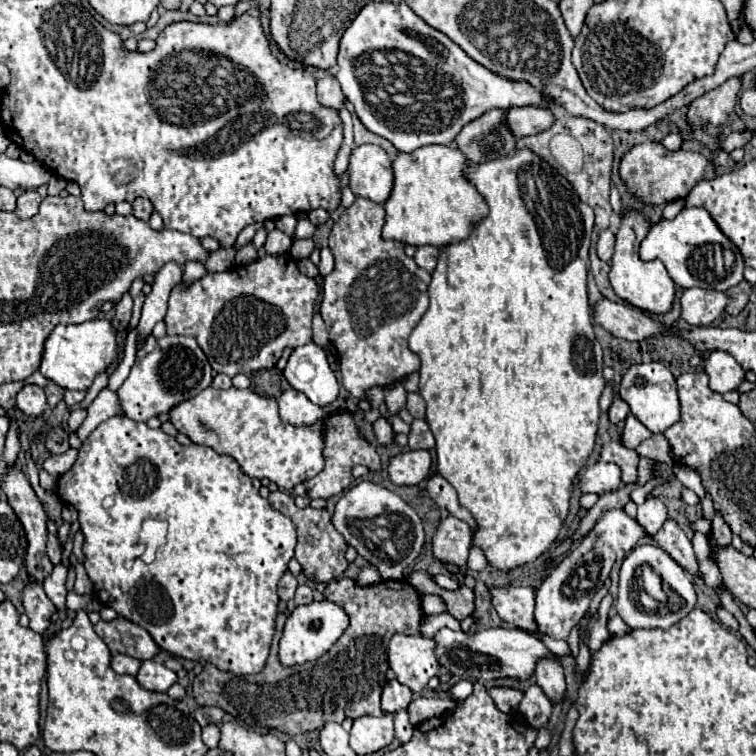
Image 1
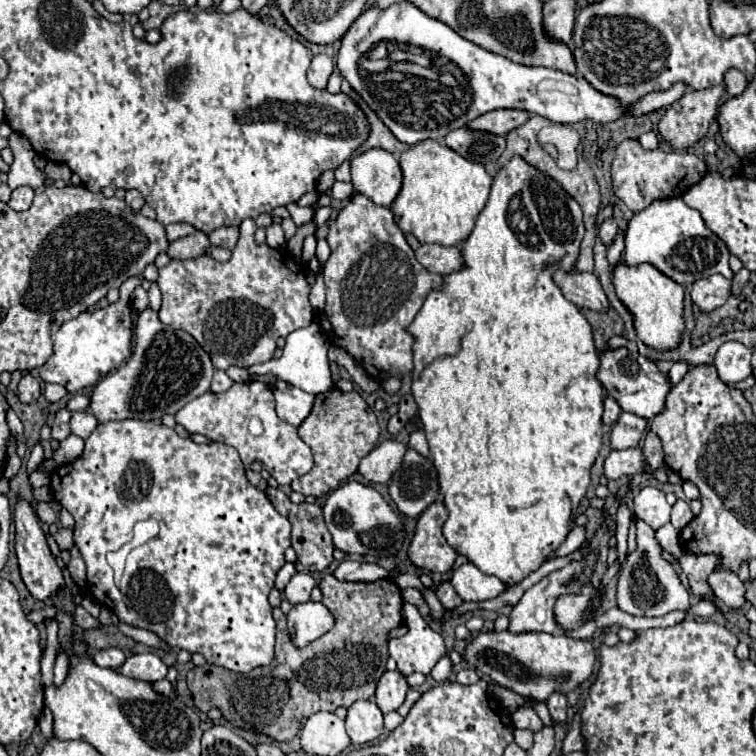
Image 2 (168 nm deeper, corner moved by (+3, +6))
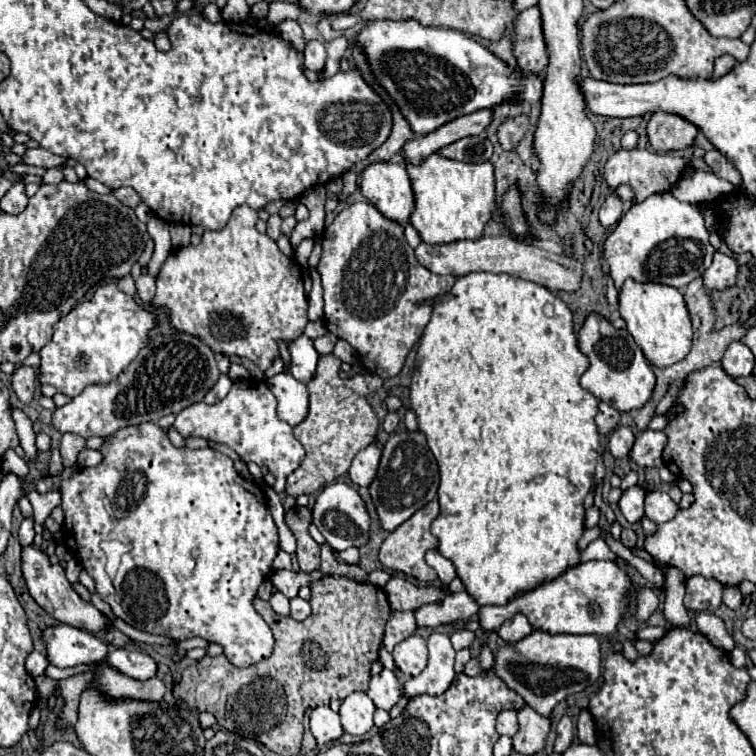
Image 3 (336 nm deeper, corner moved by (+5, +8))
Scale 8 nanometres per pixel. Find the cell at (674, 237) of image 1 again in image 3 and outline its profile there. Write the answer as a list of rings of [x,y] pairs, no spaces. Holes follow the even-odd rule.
[[[661,192],[649,196],[641,204],[633,204],[605,240],[605,258],[617,288],[621,288],[627,278],[637,282],[659,282],[673,288],[687,286],[691,280],[703,276],[713,254],[715,248],[709,242],[709,230],[697,206],[677,200],[671,192]]]

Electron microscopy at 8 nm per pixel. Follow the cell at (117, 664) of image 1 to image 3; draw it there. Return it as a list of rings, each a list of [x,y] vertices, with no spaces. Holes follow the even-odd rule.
[[[59,624],[43,632],[47,658],[57,668],[71,668],[77,664],[103,662],[107,658],[107,644],[91,632]]]

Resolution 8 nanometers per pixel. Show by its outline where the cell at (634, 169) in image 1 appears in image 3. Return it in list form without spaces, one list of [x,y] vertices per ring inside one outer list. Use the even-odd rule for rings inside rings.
[[[633,148],[633,150],[617,150],[605,164],[603,176],[607,180],[607,184],[611,186],[611,190],[615,190],[621,184],[631,186],[633,194],[635,194],[635,202],[643,202],[647,196],[651,194],[659,194],[659,192],[669,192],[677,186],[681,174],[685,168],[689,168],[689,160],[681,158],[681,156],[673,156],[669,152],[665,154],[657,154],[657,152],[649,152],[649,150],[641,150],[641,148]]]

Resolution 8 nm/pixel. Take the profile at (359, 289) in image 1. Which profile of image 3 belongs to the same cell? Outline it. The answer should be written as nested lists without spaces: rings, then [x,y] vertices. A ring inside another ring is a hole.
[[[355,202],[343,208],[325,228],[321,246],[323,256],[317,264],[317,270],[321,272],[321,282],[325,290],[325,328],[337,338],[347,340],[357,350],[361,362],[365,364],[365,368],[369,368],[369,372],[381,378],[395,378],[401,372],[407,354],[421,338],[425,324],[429,322],[429,300],[443,292],[449,292],[449,288],[453,288],[455,284],[455,276],[437,276],[425,266],[419,266],[413,248],[405,244],[403,228],[397,222],[385,218],[369,202]],[[379,234],[381,238],[375,238]],[[421,300],[425,300],[427,304],[419,306]]]

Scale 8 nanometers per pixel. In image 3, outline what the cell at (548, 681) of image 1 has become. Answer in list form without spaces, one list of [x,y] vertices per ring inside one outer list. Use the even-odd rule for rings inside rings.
[[[563,716],[557,724],[557,740],[555,740],[555,752],[565,752],[573,742],[573,722]]]

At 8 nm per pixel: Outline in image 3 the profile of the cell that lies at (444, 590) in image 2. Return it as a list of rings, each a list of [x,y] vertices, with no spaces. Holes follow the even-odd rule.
[[[393,576],[385,586],[385,594],[393,610],[417,610],[423,604],[443,600],[449,590],[435,586],[417,586],[403,576]]]

